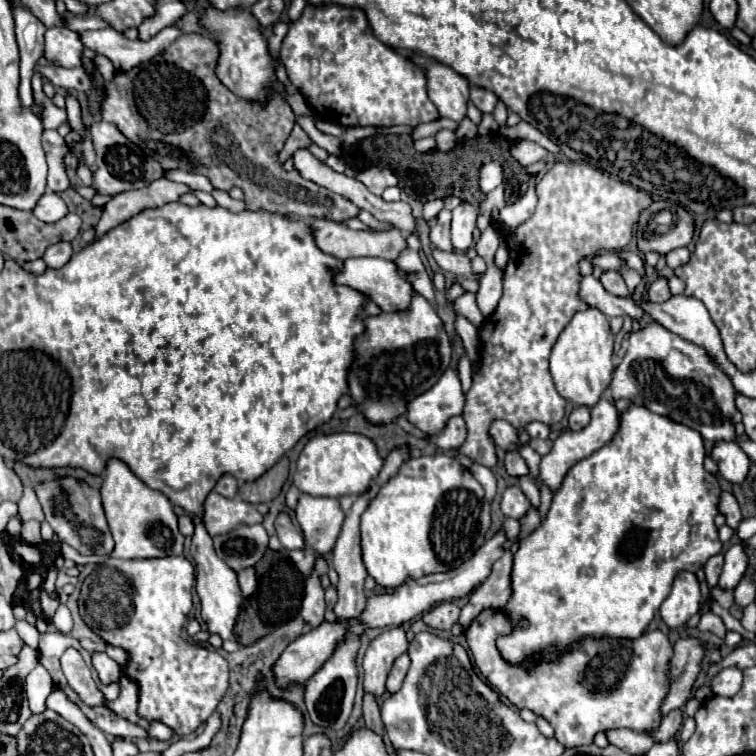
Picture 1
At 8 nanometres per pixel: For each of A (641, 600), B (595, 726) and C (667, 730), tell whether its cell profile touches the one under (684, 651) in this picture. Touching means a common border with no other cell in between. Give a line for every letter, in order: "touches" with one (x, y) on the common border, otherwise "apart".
A: apart
B: touches (669, 680)
C: touches (672, 710)

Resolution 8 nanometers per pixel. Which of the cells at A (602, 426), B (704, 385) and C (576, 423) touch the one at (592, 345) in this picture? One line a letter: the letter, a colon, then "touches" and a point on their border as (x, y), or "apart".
A: touches (598, 400)
B: touches (612, 377)
C: touches (581, 405)

